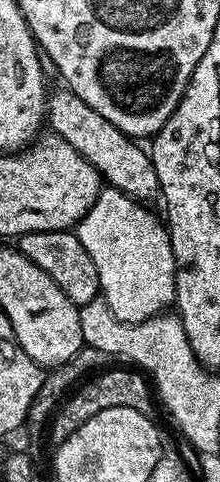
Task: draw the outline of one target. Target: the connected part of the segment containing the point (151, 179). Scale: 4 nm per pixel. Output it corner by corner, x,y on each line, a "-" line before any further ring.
60,88
48,95
47,98
47,126
52,133
58,134
79,156
83,156
101,174
102,179
112,189
123,192
128,198
136,202
149,204
154,197
158,197
161,185
155,172
155,164
147,153
144,145
138,144
128,134
123,133
111,120
99,116
91,104
83,104
79,96
68,88

